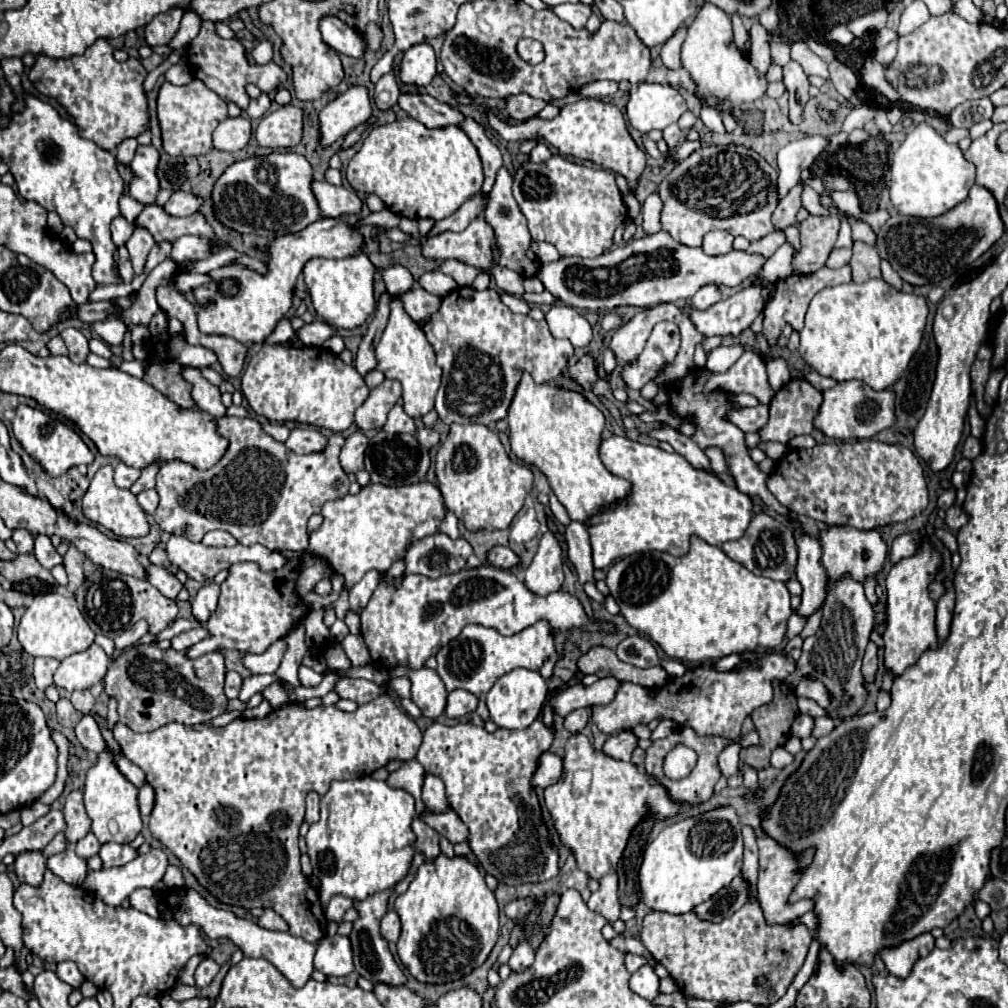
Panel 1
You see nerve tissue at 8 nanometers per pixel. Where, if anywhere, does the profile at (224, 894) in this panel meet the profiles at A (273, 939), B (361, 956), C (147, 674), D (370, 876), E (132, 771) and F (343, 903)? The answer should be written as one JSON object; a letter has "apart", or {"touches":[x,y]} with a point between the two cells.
{"A":{"touches":[302,937]},"B":"apart","C":{"touches":[160,726]},"D":{"touches":[343,780]},"E":{"touches":[137,766]},"F":{"touches":[324,911]}}

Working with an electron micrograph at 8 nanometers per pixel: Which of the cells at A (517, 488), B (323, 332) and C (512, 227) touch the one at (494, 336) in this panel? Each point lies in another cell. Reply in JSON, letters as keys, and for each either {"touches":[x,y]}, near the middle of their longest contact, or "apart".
{"A":{"touches":[471,422]},"B":"apart","C":"apart"}

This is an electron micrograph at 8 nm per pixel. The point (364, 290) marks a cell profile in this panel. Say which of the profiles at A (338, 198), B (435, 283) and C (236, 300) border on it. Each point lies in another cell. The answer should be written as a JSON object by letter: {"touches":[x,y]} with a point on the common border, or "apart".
{"A":"apart","B":"apart","C":{"touches":[329,258]}}

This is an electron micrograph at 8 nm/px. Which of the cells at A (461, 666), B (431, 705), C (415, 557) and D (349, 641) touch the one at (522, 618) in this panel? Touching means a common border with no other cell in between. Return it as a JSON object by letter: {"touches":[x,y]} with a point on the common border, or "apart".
{"A":{"touches":[499,631]},"B":{"touches":[408,665]},"C":{"touches":[434,578]},"D":{"touches":[367,646]}}

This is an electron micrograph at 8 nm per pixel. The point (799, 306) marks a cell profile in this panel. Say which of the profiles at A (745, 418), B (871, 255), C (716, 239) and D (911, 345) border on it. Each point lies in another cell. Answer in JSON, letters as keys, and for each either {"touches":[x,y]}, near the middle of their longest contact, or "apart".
{"A":"apart","B":{"touches":[850,272]},"C":"apart","D":{"touches":[815,295]}}

